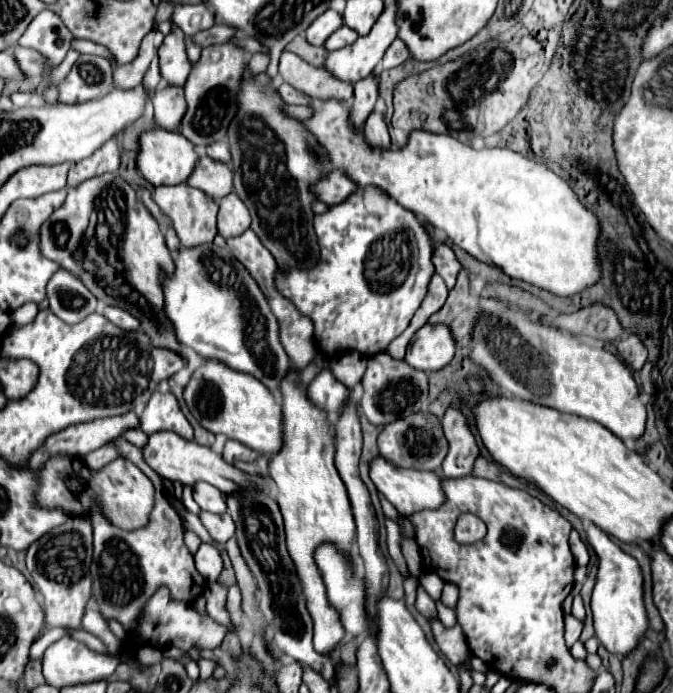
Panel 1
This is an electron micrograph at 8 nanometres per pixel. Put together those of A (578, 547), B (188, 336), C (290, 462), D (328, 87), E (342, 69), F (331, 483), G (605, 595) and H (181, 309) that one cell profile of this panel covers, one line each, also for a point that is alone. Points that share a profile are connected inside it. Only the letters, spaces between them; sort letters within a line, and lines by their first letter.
A
B H
C F
D
E
G

